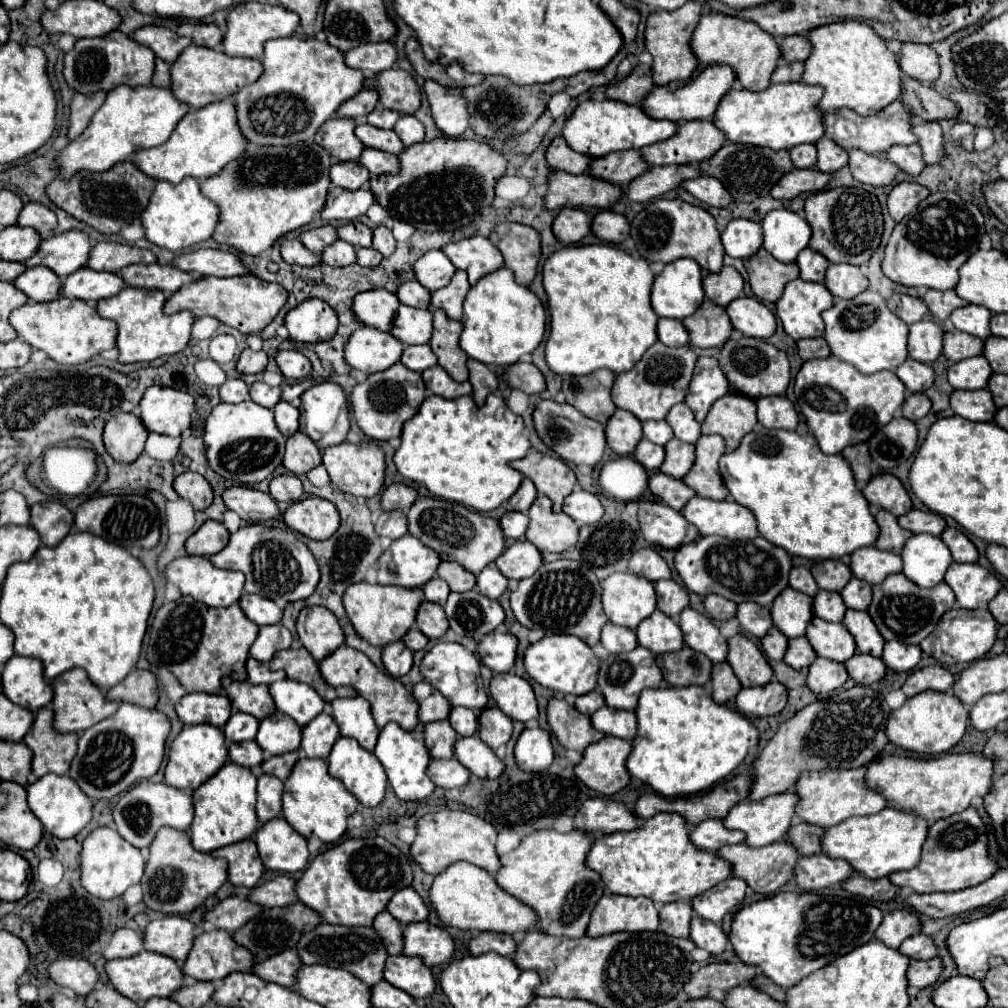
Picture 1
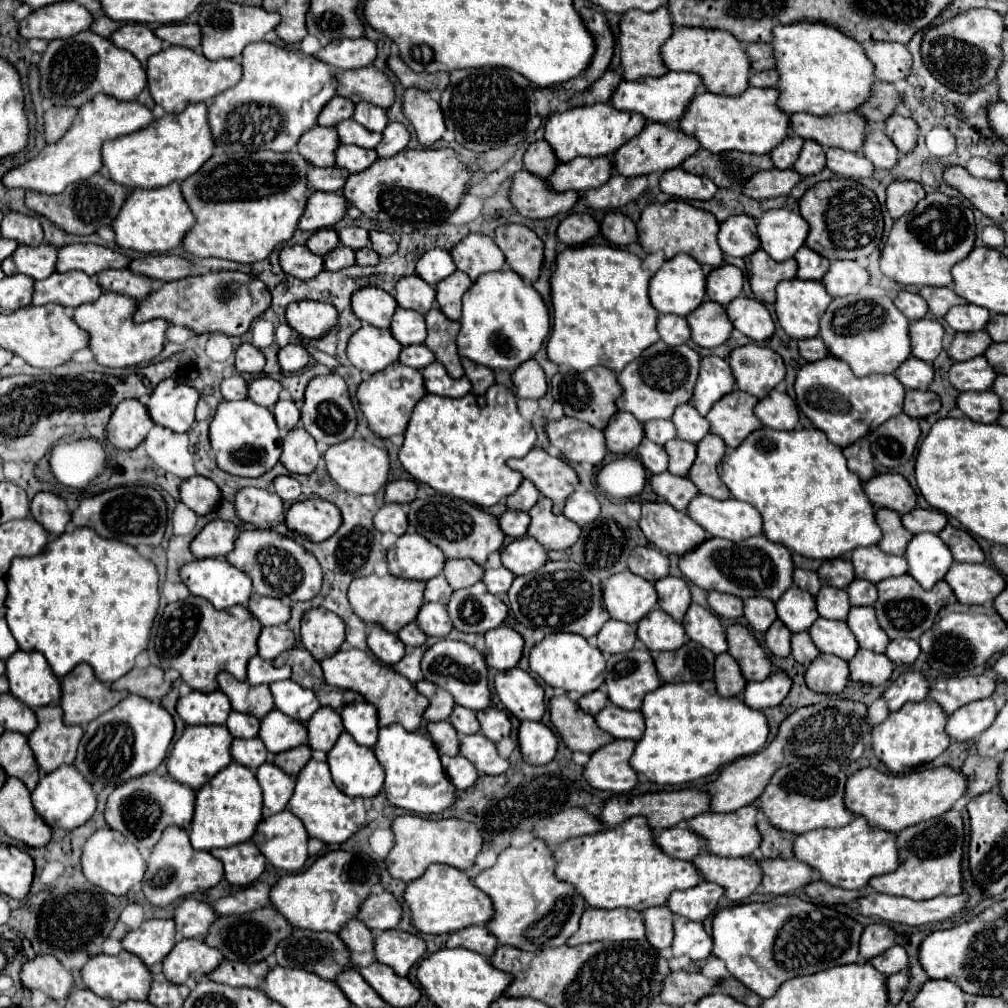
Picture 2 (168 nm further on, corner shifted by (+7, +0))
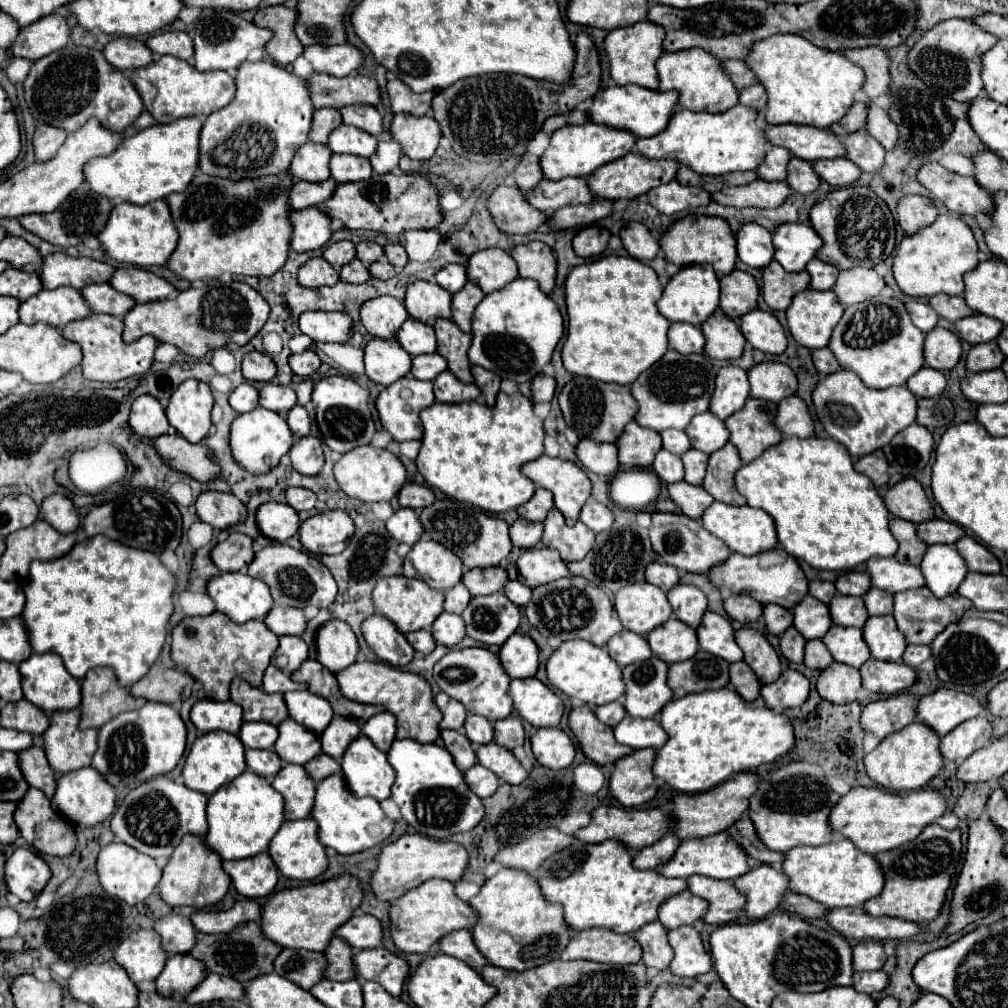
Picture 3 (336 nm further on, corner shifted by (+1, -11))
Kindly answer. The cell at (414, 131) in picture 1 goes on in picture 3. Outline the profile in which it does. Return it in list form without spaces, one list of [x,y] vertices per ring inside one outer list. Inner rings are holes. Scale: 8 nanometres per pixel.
[[[388,130],[375,137],[378,140],[378,150],[374,156],[370,156],[372,168],[376,174],[388,174],[394,168],[398,168],[398,162],[402,156],[402,146],[396,142]]]

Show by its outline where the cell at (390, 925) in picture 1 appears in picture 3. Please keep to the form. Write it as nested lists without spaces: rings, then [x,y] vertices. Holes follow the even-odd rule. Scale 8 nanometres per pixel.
[[[334,936],[330,942],[330,948],[326,948],[326,958],[330,960],[330,968],[326,970],[326,978],[346,982],[356,978],[354,960],[352,960],[352,948],[346,940]]]

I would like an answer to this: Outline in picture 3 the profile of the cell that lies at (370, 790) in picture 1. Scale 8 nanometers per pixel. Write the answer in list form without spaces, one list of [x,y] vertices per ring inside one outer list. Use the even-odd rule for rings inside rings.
[[[360,736],[348,746],[340,766],[354,796],[370,796],[378,802],[390,798],[394,770],[388,764],[386,754],[378,752],[378,748],[366,736]]]

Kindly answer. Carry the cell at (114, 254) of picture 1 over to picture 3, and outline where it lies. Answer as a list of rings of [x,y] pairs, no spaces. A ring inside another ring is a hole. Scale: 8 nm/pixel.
[[[56,252],[44,258],[40,276],[42,276],[44,288],[48,290],[54,290],[58,286],[74,286],[82,290],[88,284],[108,282],[114,270],[116,270],[114,266],[94,258],[84,258],[84,256],[74,258],[64,252]]]

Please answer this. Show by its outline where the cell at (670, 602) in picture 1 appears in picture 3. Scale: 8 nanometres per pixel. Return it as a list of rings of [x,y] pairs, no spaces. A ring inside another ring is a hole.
[[[678,584],[668,592],[668,600],[672,604],[674,616],[688,624],[690,628],[696,628],[702,620],[702,614],[706,612],[706,596],[696,586]]]

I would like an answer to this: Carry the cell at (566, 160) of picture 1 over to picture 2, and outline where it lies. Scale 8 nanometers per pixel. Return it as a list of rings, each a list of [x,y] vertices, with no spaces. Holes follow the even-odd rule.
[[[542,139],[542,141],[534,141],[530,143],[530,147],[526,149],[524,153],[524,169],[540,179],[548,179],[550,173],[556,169],[558,165],[558,159],[556,155],[552,153],[552,149],[548,147],[548,143]]]

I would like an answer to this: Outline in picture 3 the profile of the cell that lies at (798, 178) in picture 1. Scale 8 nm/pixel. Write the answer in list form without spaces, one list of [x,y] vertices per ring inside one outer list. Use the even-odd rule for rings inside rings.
[[[754,180],[742,188],[738,186],[726,186],[718,192],[714,192],[714,200],[724,206],[734,208],[778,208],[784,204],[784,200],[790,196],[790,188],[786,182],[766,182],[766,180]]]

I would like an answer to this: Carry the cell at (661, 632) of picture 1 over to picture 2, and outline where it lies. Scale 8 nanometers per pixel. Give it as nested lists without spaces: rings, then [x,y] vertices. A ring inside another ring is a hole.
[[[654,609],[638,623],[638,639],[650,651],[676,651],[684,645],[686,633],[682,623],[674,621],[662,609]]]

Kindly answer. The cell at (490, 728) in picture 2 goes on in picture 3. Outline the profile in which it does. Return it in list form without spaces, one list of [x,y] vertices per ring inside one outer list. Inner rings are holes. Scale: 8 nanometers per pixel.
[[[504,718],[494,724],[494,742],[506,750],[514,750],[524,744],[524,728],[520,718]]]

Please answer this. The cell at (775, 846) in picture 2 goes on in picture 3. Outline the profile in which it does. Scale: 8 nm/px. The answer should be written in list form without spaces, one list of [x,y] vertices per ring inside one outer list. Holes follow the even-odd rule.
[[[736,822],[732,828],[728,828],[728,832],[730,832],[730,836],[732,836],[754,860],[758,860],[758,862],[762,862],[762,864],[772,864],[772,866],[784,862],[784,854],[774,852],[774,850],[770,850],[770,848],[766,848],[766,846],[762,844],[762,840],[758,838],[752,822],[750,822],[750,824],[744,824],[744,826],[742,826],[740,822]]]

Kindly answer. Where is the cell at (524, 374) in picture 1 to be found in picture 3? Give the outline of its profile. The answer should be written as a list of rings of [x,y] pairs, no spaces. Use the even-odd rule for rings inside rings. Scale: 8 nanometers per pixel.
[[[538,374],[538,376],[534,376],[530,390],[532,390],[534,402],[550,402],[552,396],[554,396],[554,390],[556,390],[556,382],[554,382],[552,376]]]

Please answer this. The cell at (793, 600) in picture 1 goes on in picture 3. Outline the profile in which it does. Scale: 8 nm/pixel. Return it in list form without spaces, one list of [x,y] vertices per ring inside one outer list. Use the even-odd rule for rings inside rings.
[[[804,596],[804,600],[794,608],[794,628],[806,638],[822,638],[832,626],[828,606],[814,596]]]

